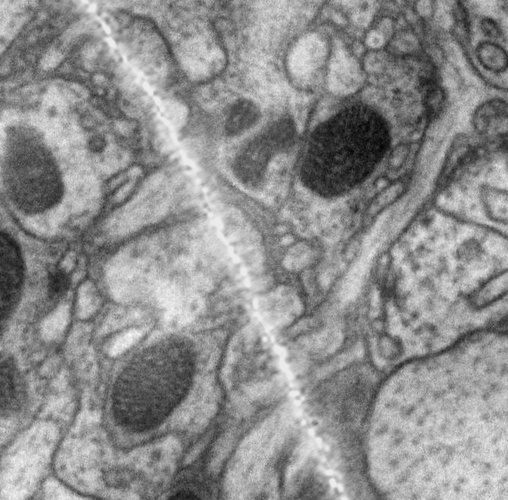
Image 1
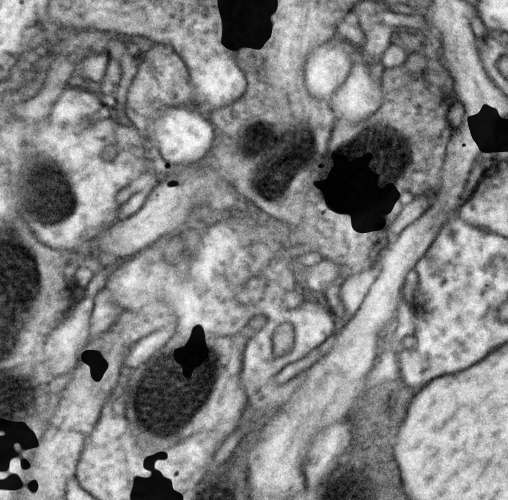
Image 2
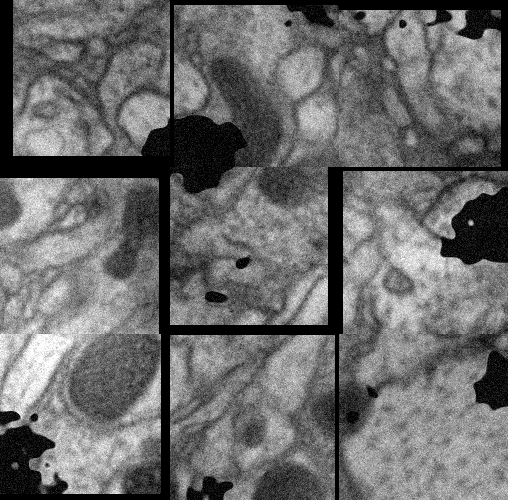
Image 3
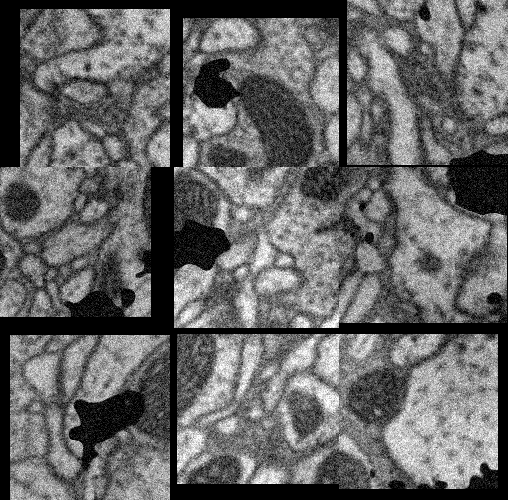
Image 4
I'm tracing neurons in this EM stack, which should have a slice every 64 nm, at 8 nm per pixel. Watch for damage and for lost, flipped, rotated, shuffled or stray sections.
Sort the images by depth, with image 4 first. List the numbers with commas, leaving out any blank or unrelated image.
4, 3, 2, 1

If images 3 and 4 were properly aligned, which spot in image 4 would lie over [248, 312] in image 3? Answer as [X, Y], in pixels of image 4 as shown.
[300, 319]

